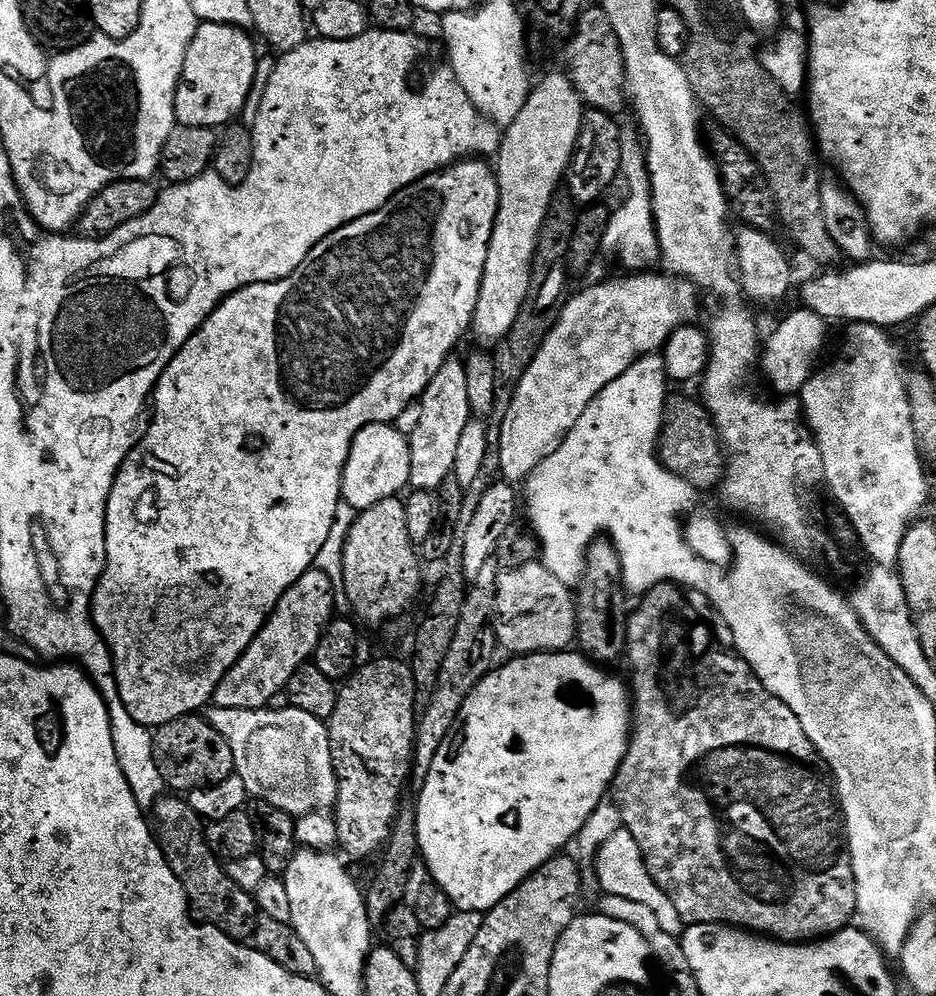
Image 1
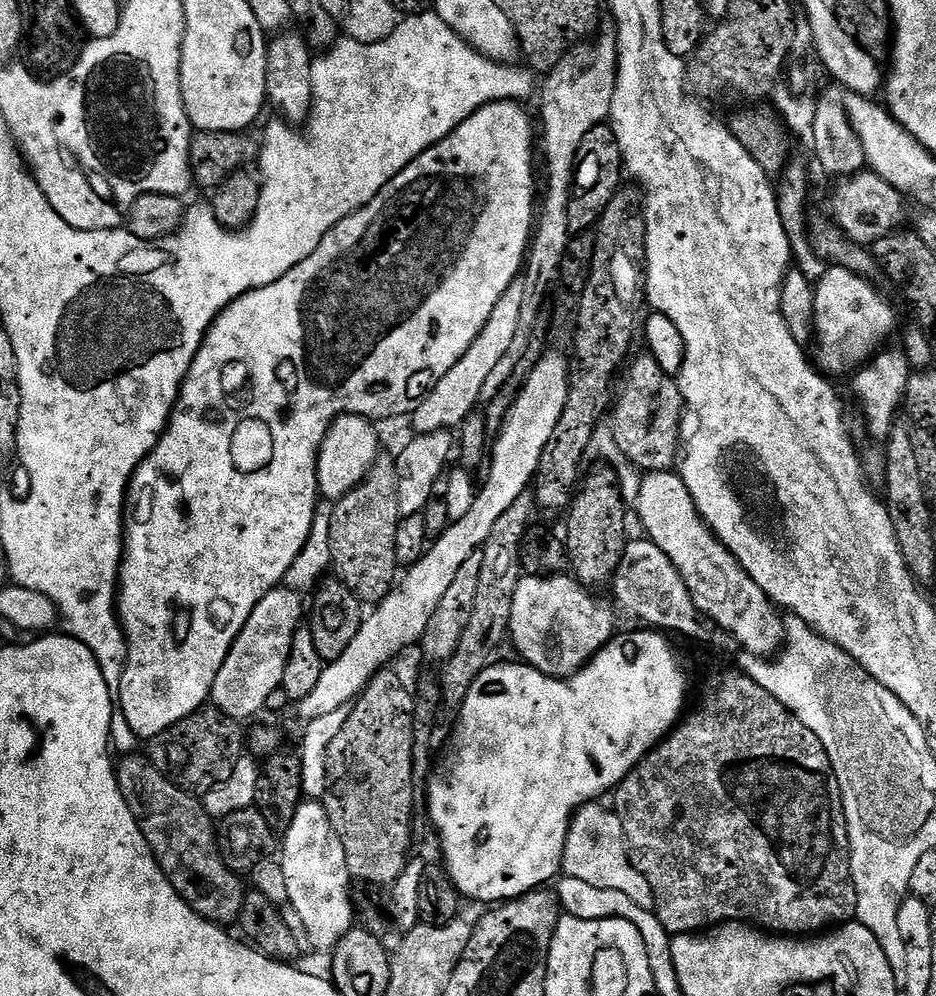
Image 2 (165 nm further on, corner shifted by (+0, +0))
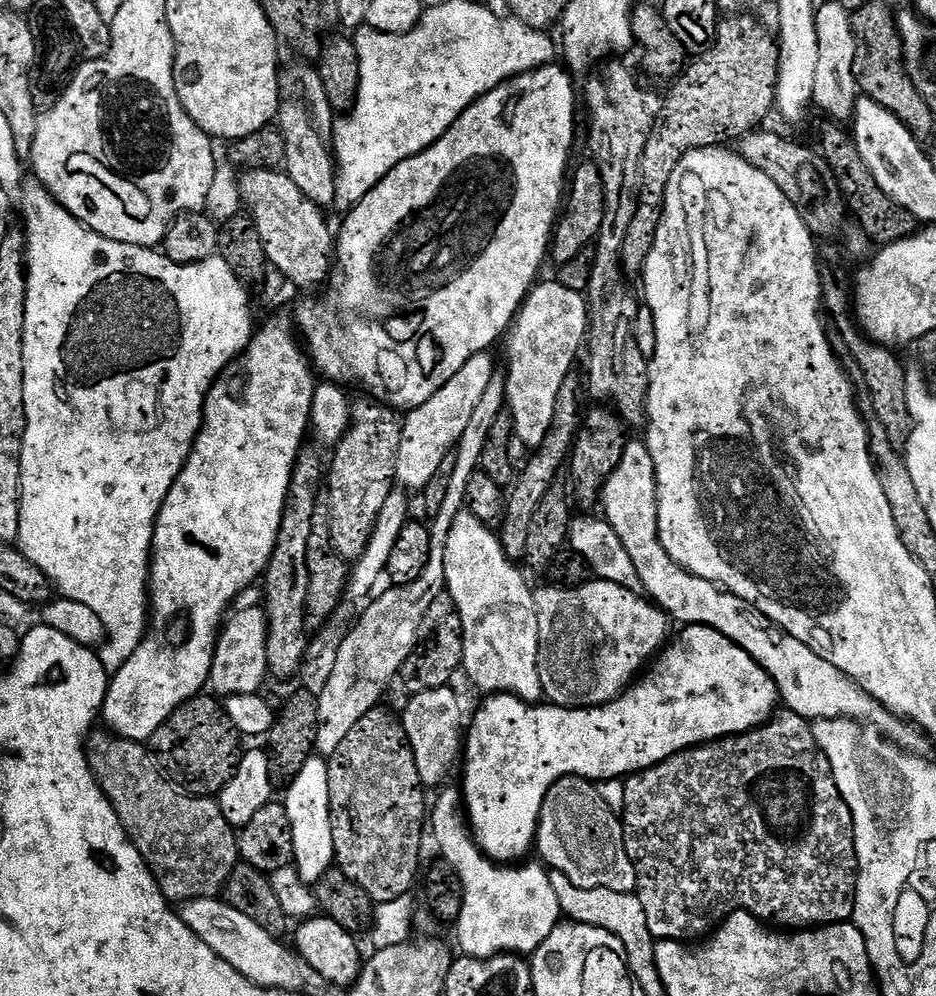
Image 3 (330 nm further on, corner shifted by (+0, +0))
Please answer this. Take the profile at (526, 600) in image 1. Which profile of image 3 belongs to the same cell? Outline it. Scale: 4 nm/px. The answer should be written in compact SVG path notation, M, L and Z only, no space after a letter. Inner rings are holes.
M599 578L589 579L588 583L579 588L547 587L537 587L534 592L540 643L538 674L544 687L544 696L558 706L597 708L600 704L609 704L618 699L669 639L669 617L640 592L631 592L629 588Z

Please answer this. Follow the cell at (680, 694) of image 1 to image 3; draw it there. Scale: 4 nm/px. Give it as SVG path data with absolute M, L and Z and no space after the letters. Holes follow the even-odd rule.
M780 710L771 720L742 732L738 736L725 736L723 740L705 742L687 748L653 768L634 772L624 780L626 802L622 813L626 850L636 867L636 887L642 906L646 910L646 926L650 926L653 940L679 940L692 942L695 936L711 933L721 922L736 912L749 912L761 922L779 926L784 930L808 930L813 926L827 926L851 921L856 901L856 843L854 818L850 806L842 798L834 782L834 774L826 754L818 746L812 733L812 724L798 714Z

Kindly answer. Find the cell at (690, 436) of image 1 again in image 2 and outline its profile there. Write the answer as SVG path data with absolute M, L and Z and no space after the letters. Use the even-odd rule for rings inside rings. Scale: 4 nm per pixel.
M641 354L636 361L631 361L630 367L627 369L628 381L624 384L624 389L619 389L618 395L615 397L614 403L610 408L610 427L612 429L612 437L618 446L621 457L633 468L641 473L649 472L666 472L675 469L678 464L678 457L682 452L680 443L680 422L684 418L684 399L680 393L680 385L677 377L667 376L662 370L662 366L658 366L658 362L654 362L654 358L647 354Z

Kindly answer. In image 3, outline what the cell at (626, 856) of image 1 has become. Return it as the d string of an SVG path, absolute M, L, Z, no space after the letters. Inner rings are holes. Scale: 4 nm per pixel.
M567 776L554 786L546 794L542 802L542 814L536 831L535 851L540 851L539 859L551 871L566 874L574 886L582 886L586 890L618 890L619 892L637 891L636 867L626 850L624 841L624 825L621 817L606 802L602 802L602 794L598 794L596 784L581 776Z

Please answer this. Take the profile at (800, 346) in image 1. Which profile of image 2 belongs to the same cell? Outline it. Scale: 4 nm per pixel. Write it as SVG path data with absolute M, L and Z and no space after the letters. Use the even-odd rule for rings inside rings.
M829 267L825 276L814 284L816 297L814 298L814 318L812 322L815 343L820 343L820 364L818 360L818 368L821 373L832 378L844 375L847 377L869 363L872 357L887 345L884 343L891 338L892 331L896 328L896 312L892 309L891 302L872 283L873 281L869 277L860 276L857 272L851 272L845 268Z

